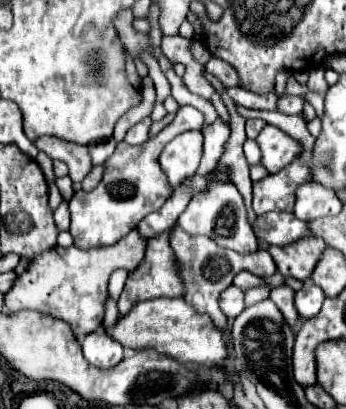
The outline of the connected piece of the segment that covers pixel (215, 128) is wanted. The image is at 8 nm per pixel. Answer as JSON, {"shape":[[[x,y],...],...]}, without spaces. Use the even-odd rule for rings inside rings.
{"shape":[[[218,119],[206,131],[202,131],[202,135],[204,135],[204,153],[202,153],[200,167],[196,171],[196,175],[200,175],[200,177],[214,171],[214,167],[224,151],[224,143],[230,137],[230,127]]]}

